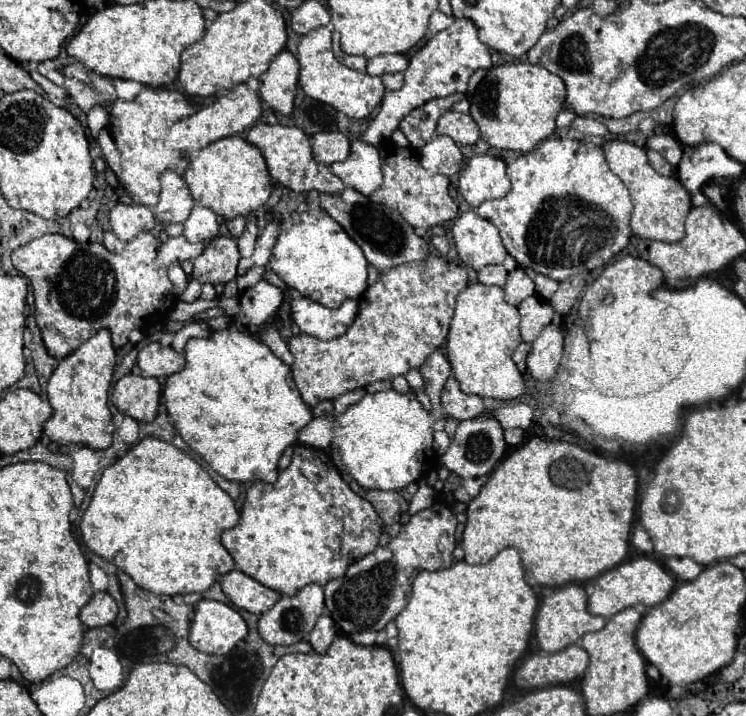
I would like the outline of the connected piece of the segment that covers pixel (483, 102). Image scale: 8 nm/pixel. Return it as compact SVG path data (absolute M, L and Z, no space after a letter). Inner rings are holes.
M507 62L495 66L479 82L471 96L471 116L479 124L481 138L501 150L527 152L555 130L555 116L563 110L565 84L539 64Z

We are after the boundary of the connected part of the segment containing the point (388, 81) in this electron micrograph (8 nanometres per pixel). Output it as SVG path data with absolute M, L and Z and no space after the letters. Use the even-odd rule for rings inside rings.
M395 72L395 74L383 74L383 84L387 86L387 90L397 90L403 86L403 74Z

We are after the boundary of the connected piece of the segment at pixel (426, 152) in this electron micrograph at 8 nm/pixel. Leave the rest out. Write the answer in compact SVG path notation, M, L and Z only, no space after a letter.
M435 136L421 148L421 164L431 174L455 176L461 170L463 154L449 136Z

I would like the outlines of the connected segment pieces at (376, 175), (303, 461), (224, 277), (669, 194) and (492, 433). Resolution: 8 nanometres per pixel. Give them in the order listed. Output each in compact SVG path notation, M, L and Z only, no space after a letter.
M361 138L351 142L351 154L345 162L331 164L331 172L345 184L357 184L363 194L371 194L383 184L379 150Z
M297 444L291 464L279 472L277 482L253 482L245 496L245 506L239 514L235 528L223 532L221 542L235 560L235 566L273 588L279 594L295 594L307 584L325 586L333 578L341 578L351 562L363 558L377 548L383 522L379 520L373 506L357 496L349 484L337 472L329 452L321 452L315 446Z
M217 236L207 242L205 250L193 260L193 278L199 282L225 284L237 276L239 250L235 238Z
M611 140L603 144L603 150L609 168L623 180L633 198L633 216L631 216L633 232L647 240L665 240L665 242L681 240L685 236L685 218L691 210L691 192L679 182L674 169L673 174L669 176L657 174L649 166L645 150L625 140Z
M471 418L459 422L451 446L443 454L441 462L461 478L477 478L477 476L487 476L503 458L503 452L505 452L505 442L503 442L501 424L495 418Z

